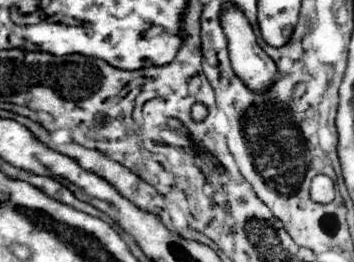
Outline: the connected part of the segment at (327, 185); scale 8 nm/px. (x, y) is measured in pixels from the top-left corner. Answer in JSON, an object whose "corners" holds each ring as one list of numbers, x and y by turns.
{"corners":[[317,174,311,180,311,196,317,202,331,202,335,198,335,184,329,176,325,174]]}

